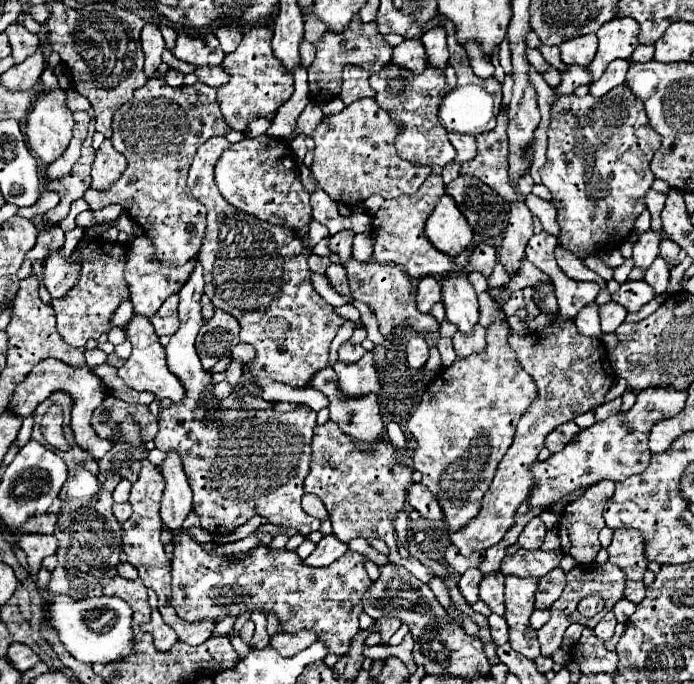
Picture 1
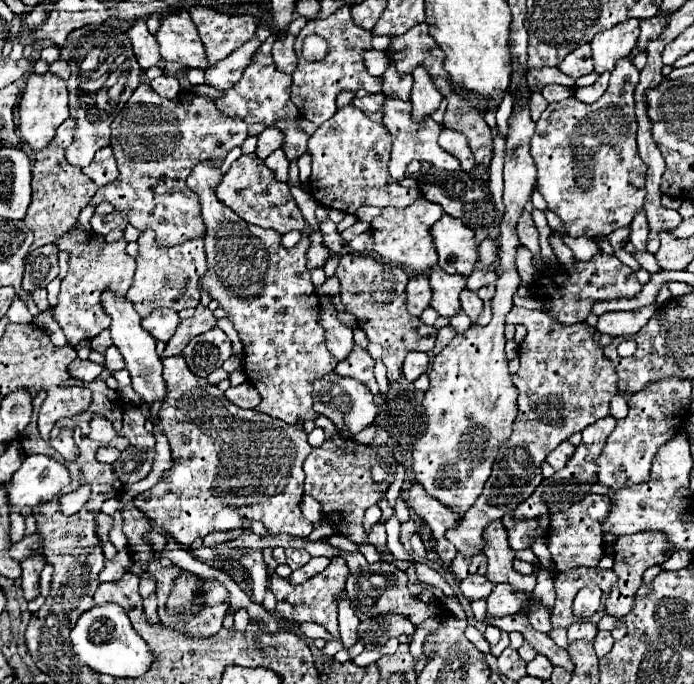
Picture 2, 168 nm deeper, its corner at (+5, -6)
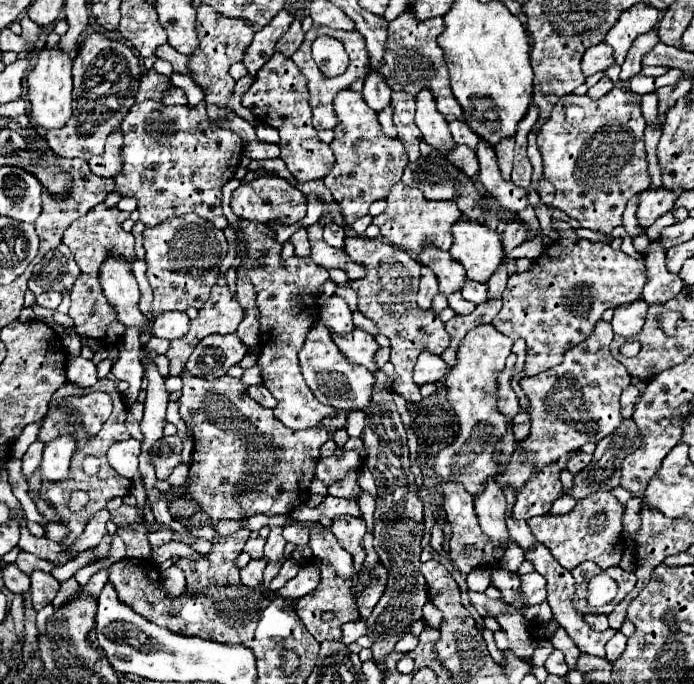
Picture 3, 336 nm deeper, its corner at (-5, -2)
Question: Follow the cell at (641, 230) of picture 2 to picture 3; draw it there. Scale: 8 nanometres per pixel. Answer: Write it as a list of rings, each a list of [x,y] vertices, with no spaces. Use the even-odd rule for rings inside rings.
[[[650,186],[648,190],[644,190],[638,196],[638,210],[636,210],[638,224],[642,228],[652,226],[656,222],[656,218],[660,218],[662,214],[672,210],[674,200],[676,200],[676,194],[668,192],[664,186],[660,186],[660,188]]]

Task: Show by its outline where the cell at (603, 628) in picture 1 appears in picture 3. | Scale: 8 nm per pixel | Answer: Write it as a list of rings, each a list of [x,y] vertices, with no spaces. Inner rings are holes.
[[[616,632],[606,644],[606,658],[614,662],[624,650],[626,650],[626,636],[622,632]]]

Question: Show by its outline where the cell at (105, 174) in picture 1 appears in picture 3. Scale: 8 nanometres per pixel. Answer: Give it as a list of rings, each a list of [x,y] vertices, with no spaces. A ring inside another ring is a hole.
[[[112,132],[112,134],[108,136],[108,140],[106,140],[106,150],[104,150],[104,154],[88,160],[90,170],[92,170],[96,176],[104,176],[104,178],[116,176],[116,174],[122,170],[120,150],[122,150],[122,134],[120,134],[120,132]]]

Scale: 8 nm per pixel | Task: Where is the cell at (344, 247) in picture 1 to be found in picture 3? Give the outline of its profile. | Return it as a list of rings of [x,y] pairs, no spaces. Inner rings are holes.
[[[334,222],[324,226],[324,240],[326,240],[326,244],[330,244],[334,248],[342,248],[344,246],[344,238],[346,238],[346,232],[344,232],[342,226],[338,226]]]

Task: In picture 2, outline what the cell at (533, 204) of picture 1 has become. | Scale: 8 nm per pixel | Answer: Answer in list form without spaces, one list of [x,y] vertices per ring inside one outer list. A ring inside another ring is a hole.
[[[552,230],[552,234],[560,236],[562,242],[574,252],[576,260],[580,260],[580,262],[590,262],[600,252],[600,248],[598,248],[598,244],[594,240],[588,240],[588,238],[570,238],[568,234],[562,234],[558,230]]]

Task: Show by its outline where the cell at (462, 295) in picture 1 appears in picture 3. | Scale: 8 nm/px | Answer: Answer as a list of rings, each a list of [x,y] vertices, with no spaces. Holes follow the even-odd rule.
[[[424,246],[424,250],[418,254],[418,262],[432,268],[440,282],[440,294],[444,296],[458,292],[466,280],[464,266],[460,266],[460,262],[456,262],[450,252],[444,252],[436,246]]]

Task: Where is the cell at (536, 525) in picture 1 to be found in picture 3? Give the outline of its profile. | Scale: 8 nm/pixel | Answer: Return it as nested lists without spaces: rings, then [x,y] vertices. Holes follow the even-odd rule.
[[[568,452],[564,458],[544,466],[542,470],[536,472],[536,476],[532,476],[524,488],[516,494],[516,504],[514,504],[514,512],[512,518],[516,522],[524,520],[528,522],[532,516],[542,516],[548,512],[548,508],[552,508],[552,504],[562,496],[562,484],[560,484],[560,472],[566,470],[566,462],[572,456],[572,452]]]

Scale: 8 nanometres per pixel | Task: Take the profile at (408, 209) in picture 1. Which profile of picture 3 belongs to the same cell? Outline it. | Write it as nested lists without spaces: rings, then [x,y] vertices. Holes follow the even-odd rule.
[[[398,182],[390,190],[386,202],[388,202],[386,210],[374,218],[374,224],[380,228],[384,242],[400,250],[410,250],[412,254],[418,254],[428,242],[438,246],[440,250],[450,250],[452,246],[450,228],[462,218],[456,202],[430,202],[420,194],[420,190],[410,188],[402,182]]]

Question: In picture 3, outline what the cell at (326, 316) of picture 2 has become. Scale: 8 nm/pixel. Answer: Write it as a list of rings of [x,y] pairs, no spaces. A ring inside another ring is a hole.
[[[330,296],[330,298],[322,298],[320,300],[320,322],[330,328],[332,332],[338,334],[346,334],[352,330],[354,322],[352,322],[352,312],[348,308],[348,302],[340,296]]]

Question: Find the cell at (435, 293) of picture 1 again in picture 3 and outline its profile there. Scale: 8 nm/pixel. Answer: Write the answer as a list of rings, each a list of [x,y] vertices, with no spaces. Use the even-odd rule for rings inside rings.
[[[422,268],[422,278],[420,278],[420,292],[418,292],[418,306],[428,310],[432,304],[432,298],[438,294],[438,282],[436,276],[432,274],[430,268]]]

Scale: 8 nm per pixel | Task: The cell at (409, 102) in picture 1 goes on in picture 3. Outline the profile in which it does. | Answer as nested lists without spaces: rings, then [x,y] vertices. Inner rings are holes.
[[[456,146],[448,154],[448,162],[452,162],[456,168],[464,170],[464,174],[468,174],[468,178],[472,178],[474,174],[478,174],[478,158],[476,158],[476,152],[470,150],[468,146]]]

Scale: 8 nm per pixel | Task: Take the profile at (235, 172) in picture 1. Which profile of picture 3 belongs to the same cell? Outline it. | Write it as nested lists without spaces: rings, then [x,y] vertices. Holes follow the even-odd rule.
[[[260,170],[260,178],[256,178],[254,182],[242,182],[234,192],[232,192],[232,200],[230,200],[230,206],[232,206],[232,212],[238,216],[238,218],[244,218],[244,220],[252,220],[252,222],[272,222],[272,220],[278,220],[282,224],[292,224],[292,222],[298,222],[304,218],[306,214],[306,196],[296,190],[288,180],[284,178],[276,178],[276,176],[268,176]]]

